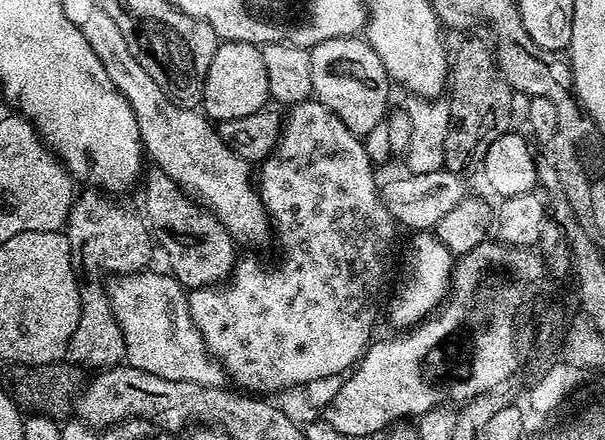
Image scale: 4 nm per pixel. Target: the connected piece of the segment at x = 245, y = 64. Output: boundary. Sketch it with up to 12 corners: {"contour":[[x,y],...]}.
{"contour":[[218,43],[200,107],[214,122],[269,103],[260,47]]}

